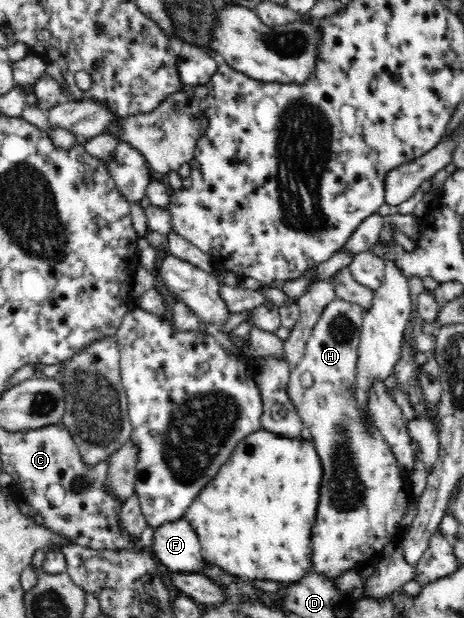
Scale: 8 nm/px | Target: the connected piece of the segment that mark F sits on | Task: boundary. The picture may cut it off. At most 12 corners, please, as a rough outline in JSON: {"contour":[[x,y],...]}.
{"contour":[[185,518],[155,529],[150,550],[168,573],[203,573]]}

